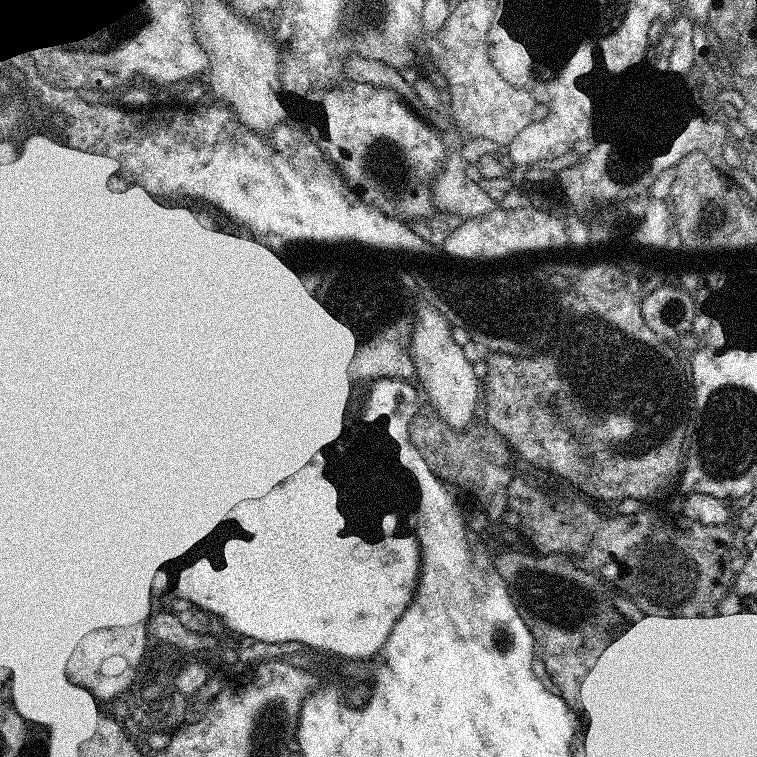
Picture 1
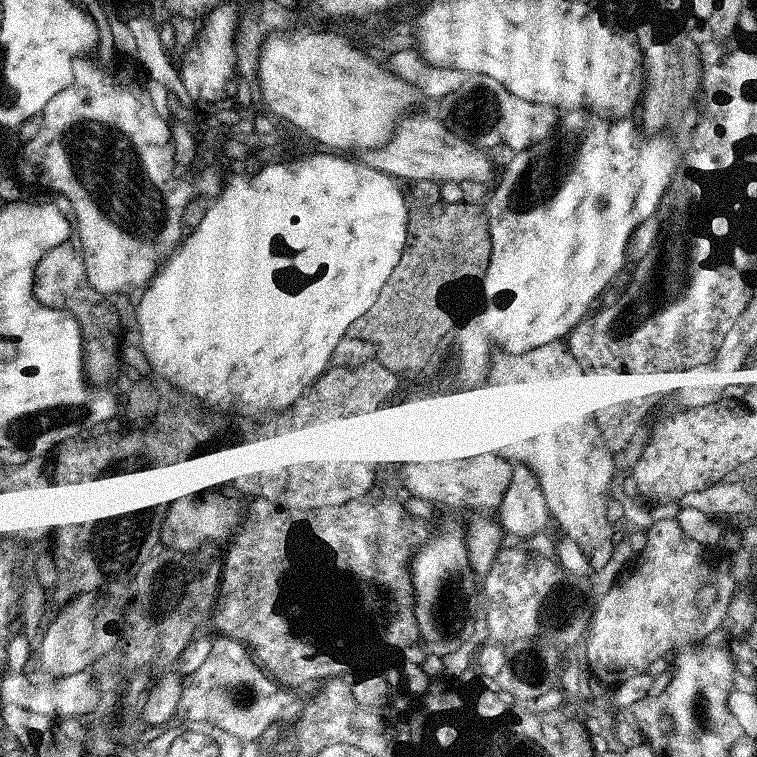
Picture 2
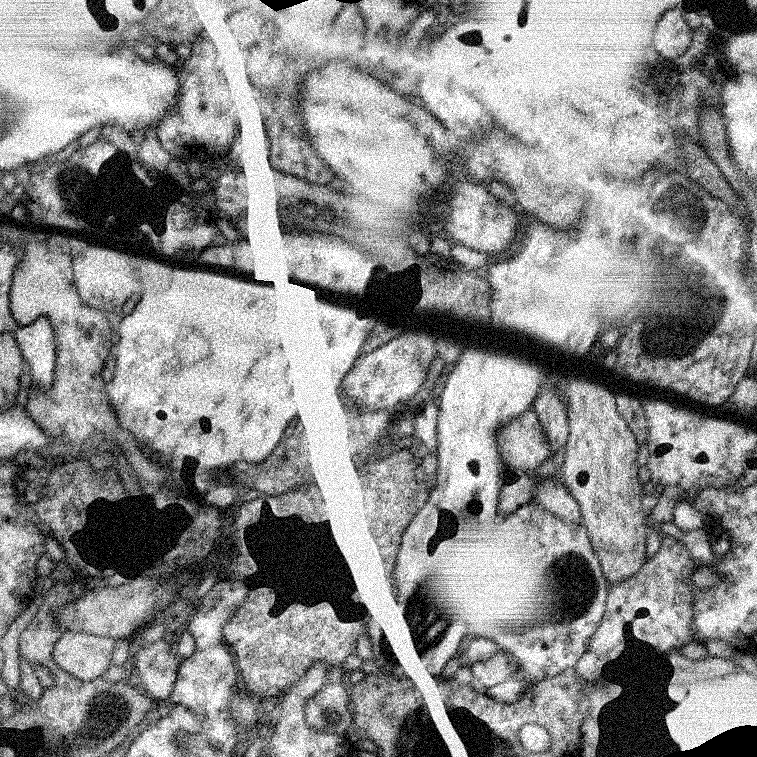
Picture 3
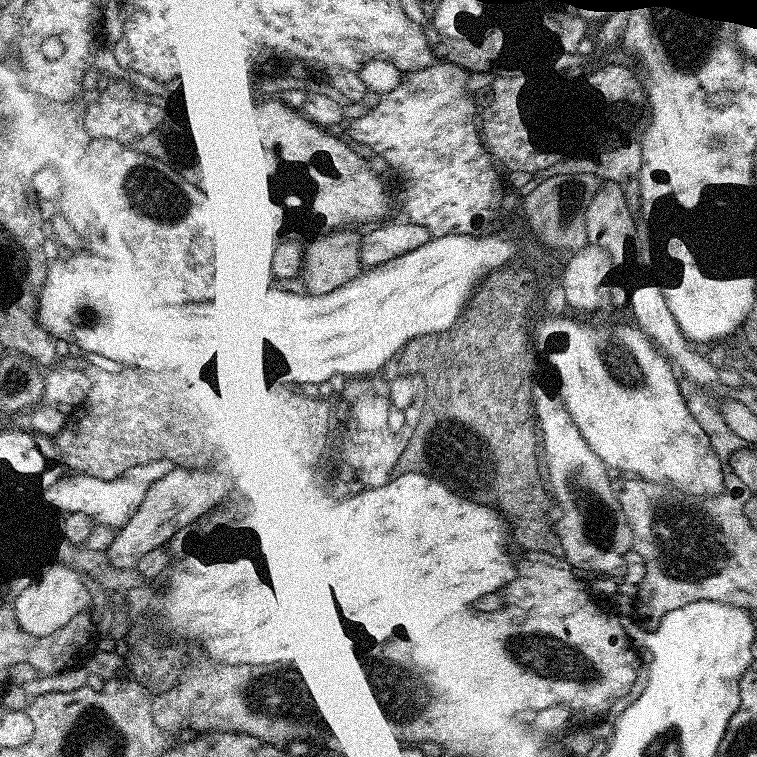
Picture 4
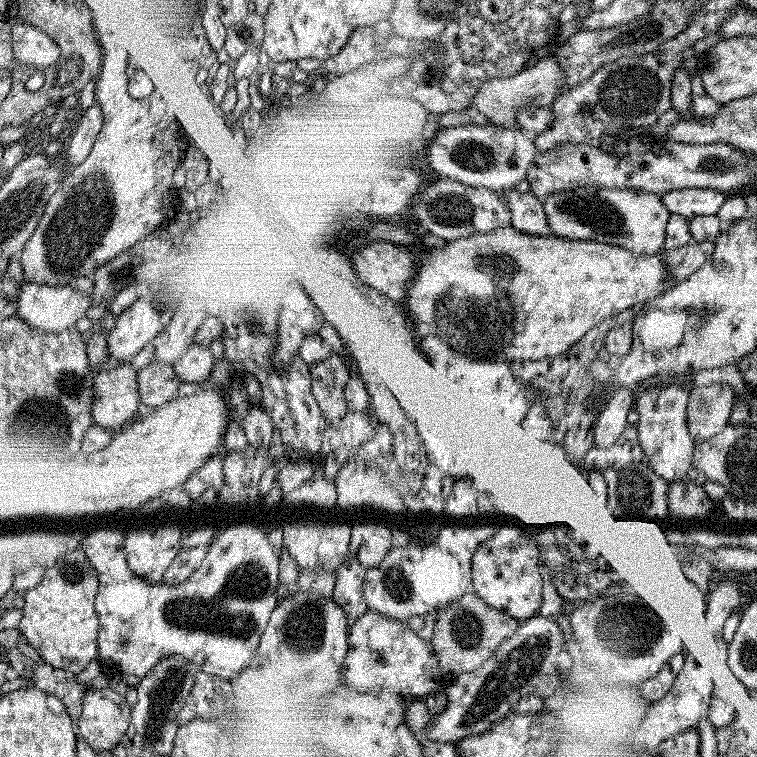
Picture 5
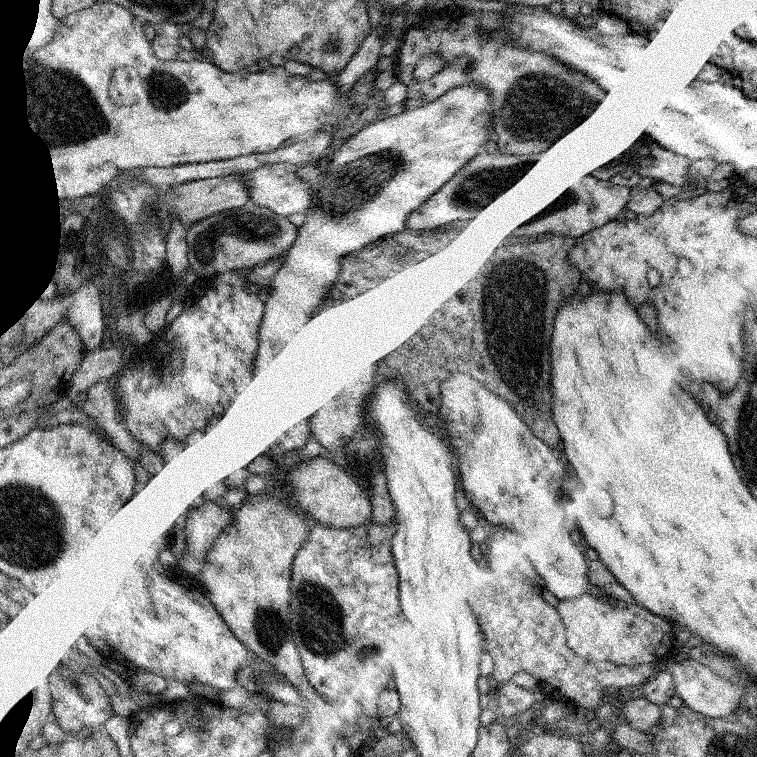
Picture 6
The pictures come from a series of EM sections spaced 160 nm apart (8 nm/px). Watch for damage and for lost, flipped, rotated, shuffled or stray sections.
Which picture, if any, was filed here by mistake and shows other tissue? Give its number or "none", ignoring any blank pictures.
5

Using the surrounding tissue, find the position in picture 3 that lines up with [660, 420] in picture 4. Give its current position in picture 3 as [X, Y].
[408, 134]

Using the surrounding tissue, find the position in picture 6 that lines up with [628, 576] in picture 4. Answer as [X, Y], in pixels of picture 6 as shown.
[632, 181]

